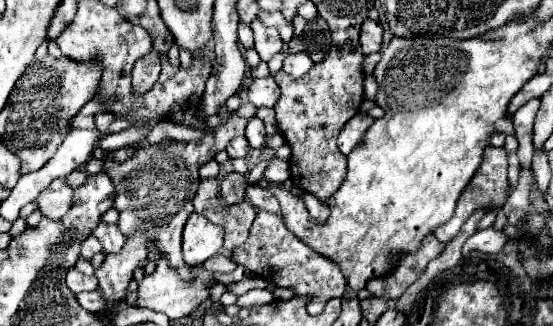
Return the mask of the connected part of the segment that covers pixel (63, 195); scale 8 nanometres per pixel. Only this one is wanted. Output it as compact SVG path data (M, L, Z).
M56 178L44 194L38 196L38 208L44 216L58 220L62 218L74 204L74 188L66 182L66 178Z

